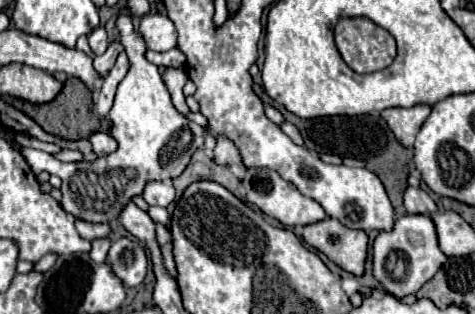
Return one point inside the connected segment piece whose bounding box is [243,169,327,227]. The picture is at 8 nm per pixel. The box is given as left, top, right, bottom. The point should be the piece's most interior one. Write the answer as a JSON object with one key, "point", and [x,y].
{"point":[276,197]}

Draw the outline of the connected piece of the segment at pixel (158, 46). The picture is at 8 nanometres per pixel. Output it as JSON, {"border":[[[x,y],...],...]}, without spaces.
{"border":[[[149,13],[141,19],[139,31],[143,33],[151,51],[169,51],[177,47],[177,31],[173,21],[163,13]]]}

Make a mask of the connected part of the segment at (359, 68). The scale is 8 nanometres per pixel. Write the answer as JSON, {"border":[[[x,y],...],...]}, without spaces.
{"border":[[[339,19],[335,43],[343,61],[357,73],[389,67],[395,59],[395,39],[371,19]]]}

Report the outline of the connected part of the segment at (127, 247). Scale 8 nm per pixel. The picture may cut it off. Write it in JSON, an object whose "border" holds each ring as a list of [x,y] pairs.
{"border":[[[127,237],[113,241],[107,259],[127,287],[137,287],[143,283],[147,275],[147,249],[139,241],[131,241]]]}

